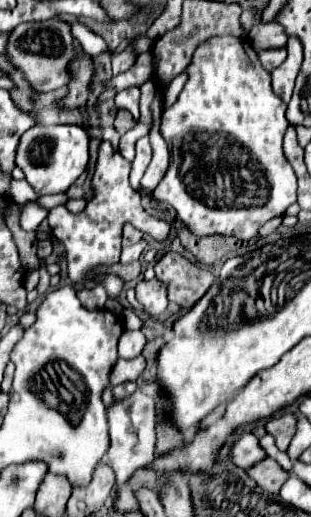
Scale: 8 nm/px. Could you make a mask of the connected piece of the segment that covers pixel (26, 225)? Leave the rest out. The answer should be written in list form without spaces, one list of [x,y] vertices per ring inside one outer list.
[[[25,204],[21,210],[21,228],[23,230],[35,230],[45,218],[47,218],[49,210],[37,206],[37,204]]]

